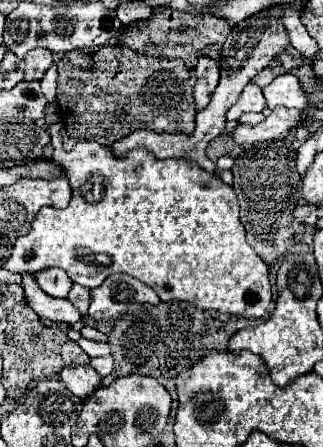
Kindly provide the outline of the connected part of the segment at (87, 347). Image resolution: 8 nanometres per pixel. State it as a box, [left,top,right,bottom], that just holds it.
[78,339,110,357]

